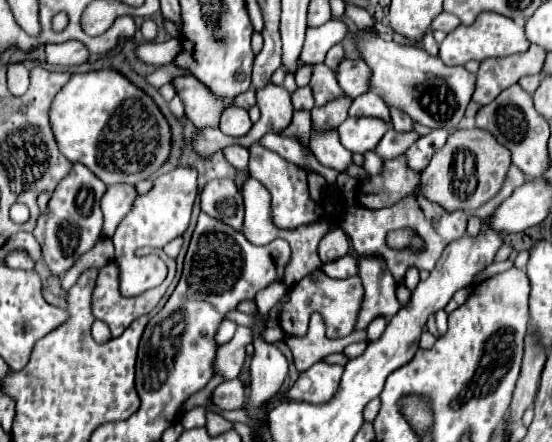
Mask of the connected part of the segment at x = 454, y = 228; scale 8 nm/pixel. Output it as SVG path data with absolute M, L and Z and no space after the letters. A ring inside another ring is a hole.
M420 188L408 196L408 200L400 200L398 204L390 206L390 208L378 208L378 210L368 210L356 204L345 210L342 210L340 215L340 228L344 228L344 232L350 236L354 250L362 256L362 254L380 254L386 262L388 268L392 270L396 282L400 282L406 274L406 270L410 266L418 266L420 270L432 270L436 266L436 262L440 260L444 248L458 240L460 236L466 234L468 216L466 212L444 212L444 208L436 206L436 204L428 204L428 200L422 198ZM400 228L412 228L424 242L424 250L394 250L388 246L386 236L392 230L400 230Z

